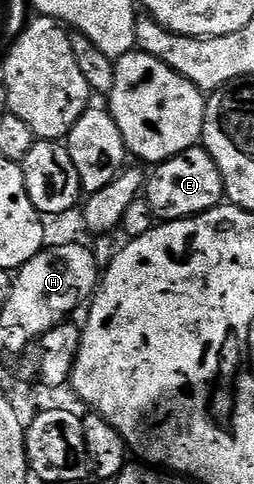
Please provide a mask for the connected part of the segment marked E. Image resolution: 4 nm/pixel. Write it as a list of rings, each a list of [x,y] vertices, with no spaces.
[[[203,145],[192,146],[185,154],[159,163],[153,170],[156,171],[146,178],[146,197],[157,219],[176,222],[180,218],[194,218],[225,201],[222,172],[218,172],[214,156]]]

